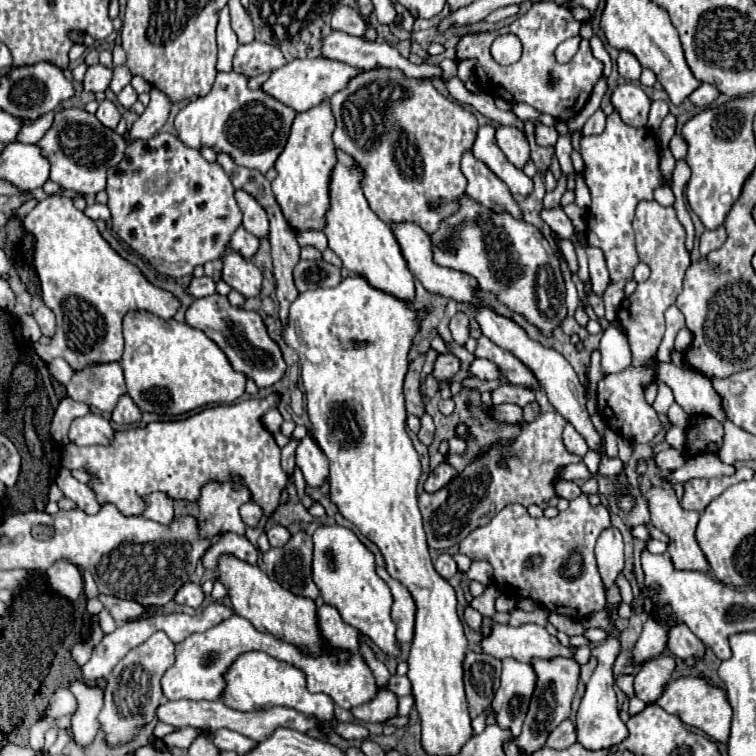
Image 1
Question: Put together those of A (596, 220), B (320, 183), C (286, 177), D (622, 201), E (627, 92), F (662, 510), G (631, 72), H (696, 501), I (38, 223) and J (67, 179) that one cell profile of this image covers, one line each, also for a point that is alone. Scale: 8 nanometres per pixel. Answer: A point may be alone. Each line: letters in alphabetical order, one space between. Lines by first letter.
A D
B C
E
F
G
H
I
J

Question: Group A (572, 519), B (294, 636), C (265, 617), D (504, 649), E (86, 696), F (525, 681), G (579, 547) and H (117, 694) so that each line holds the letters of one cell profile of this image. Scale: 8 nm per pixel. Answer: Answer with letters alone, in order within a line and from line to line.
A G
B C
D
E
F
H

